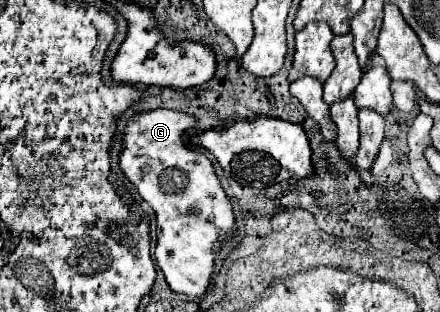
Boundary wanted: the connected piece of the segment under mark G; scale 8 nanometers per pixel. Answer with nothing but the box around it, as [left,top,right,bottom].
[119,110,235,296]

